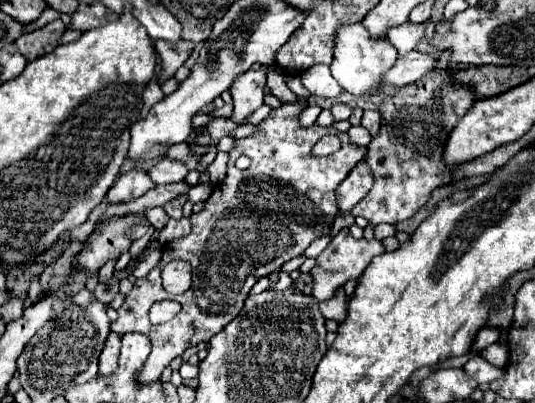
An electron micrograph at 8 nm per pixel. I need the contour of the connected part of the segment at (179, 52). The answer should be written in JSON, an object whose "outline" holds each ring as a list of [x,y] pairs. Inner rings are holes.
{"outline":[[[155,41],[155,49],[163,61],[163,67],[161,67],[161,73],[157,75],[157,83],[161,85],[165,81],[165,75],[167,79],[175,75],[175,71],[187,61],[189,53],[193,51],[195,45],[187,43],[187,41],[181,41],[177,45],[171,45],[171,43],[165,43],[165,41]]]}

